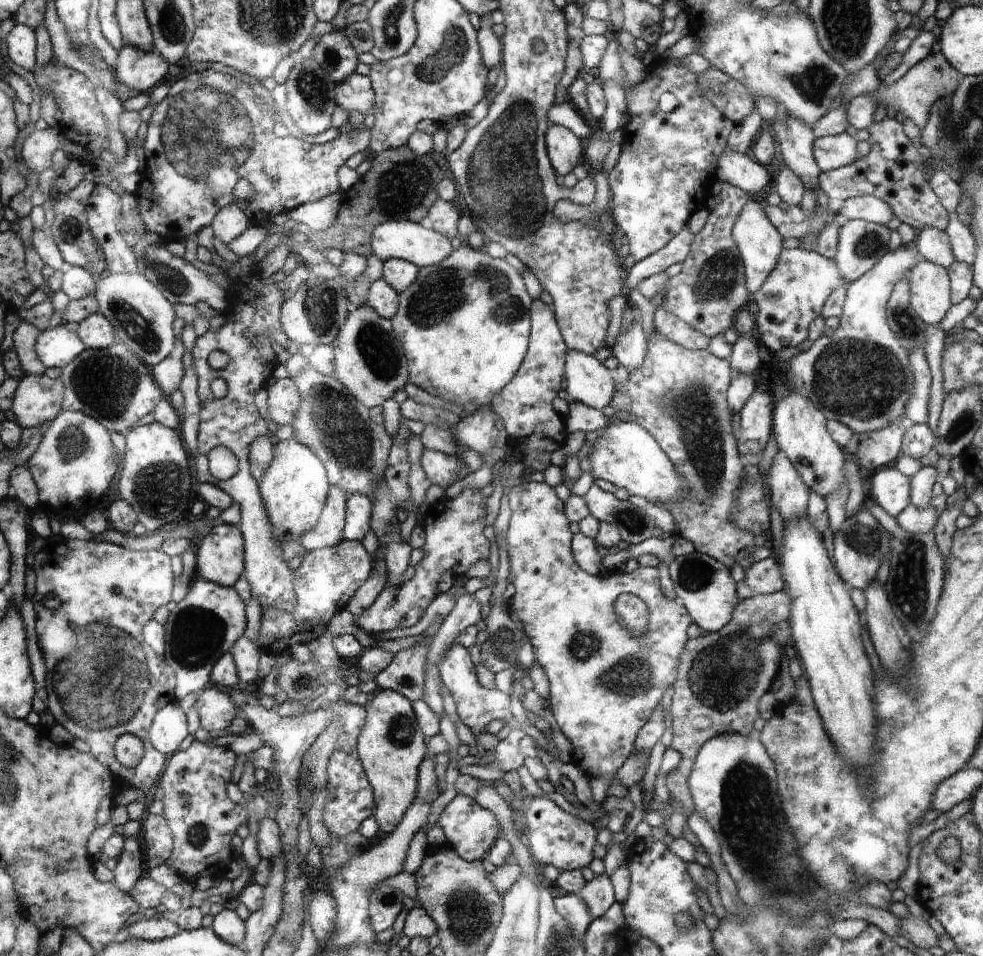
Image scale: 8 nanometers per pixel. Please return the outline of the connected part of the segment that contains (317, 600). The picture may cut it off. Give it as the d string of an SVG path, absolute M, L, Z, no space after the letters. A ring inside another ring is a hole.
M342 539L334 546L308 552L303 556L301 565L293 571L296 577L297 603L292 612L264 608L261 627L254 644L266 654L288 653L294 644L310 642L328 635L328 620L346 606L346 602L360 590L362 583L370 578L370 556L362 541ZM326 630L326 632L324 632Z

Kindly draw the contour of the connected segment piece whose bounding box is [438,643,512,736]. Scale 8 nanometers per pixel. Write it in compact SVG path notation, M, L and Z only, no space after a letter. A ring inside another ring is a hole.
M460 643L450 646L450 650L438 662L438 672L442 678L443 684L448 688L454 702L460 720L470 728L474 736L480 736L486 730L486 726L492 720L502 720L508 727L512 721L510 714L510 696L496 690L496 687L488 690L477 681L475 666L471 660L471 656L466 647Z

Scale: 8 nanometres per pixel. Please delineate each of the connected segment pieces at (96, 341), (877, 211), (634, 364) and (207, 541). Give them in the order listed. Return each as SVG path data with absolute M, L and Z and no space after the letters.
M102 312L93 314L86 322L82 322L78 333L85 340L88 349L106 350L118 342L113 321L108 320Z
M872 195L856 196L845 200L844 206L837 212L842 221L860 219L866 222L884 224L884 226L894 216L892 208L884 200Z
M641 321L630 324L626 332L619 332L613 344L612 356L622 364L628 372L634 372L642 366L646 356L647 337L644 334Z
M213 526L196 551L198 576L233 587L246 572L246 540L240 526Z

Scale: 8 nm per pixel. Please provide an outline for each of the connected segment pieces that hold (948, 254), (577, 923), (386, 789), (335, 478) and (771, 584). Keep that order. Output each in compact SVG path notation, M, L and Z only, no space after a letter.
M923 228L916 233L914 242L917 244L920 259L944 268L952 267L956 261L946 231L938 230L938 228Z
M566 893L564 896L557 896L557 910L566 918L566 922L570 924L570 930L576 938L585 938L584 934L589 928L589 924L593 922L590 916L590 910L580 894Z
M378 689L365 705L367 718L358 736L358 754L376 801L374 818L381 835L394 832L401 824L405 812L416 799L420 779L418 766L424 762L426 746L422 730L414 722L413 703L404 695L390 689Z
M306 366L292 376L292 382L300 396L300 406L291 424L293 439L322 460L330 476L330 484L338 484L349 494L358 492L371 497L375 486L383 481L384 470L389 464L390 446L393 446L384 426L370 420L368 408L350 396L333 374L323 375Z
M775 554L746 568L744 582L761 595L775 593L784 588L782 570Z

